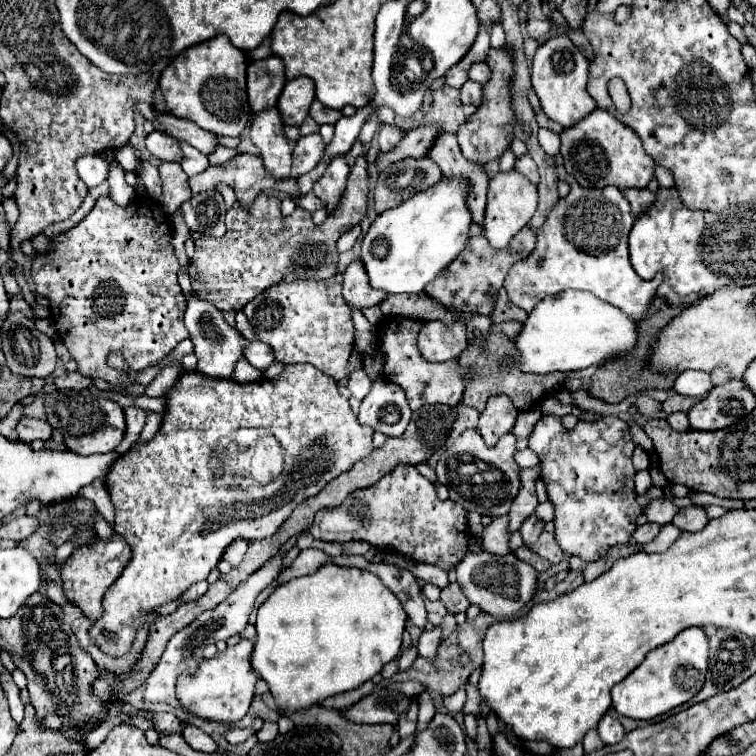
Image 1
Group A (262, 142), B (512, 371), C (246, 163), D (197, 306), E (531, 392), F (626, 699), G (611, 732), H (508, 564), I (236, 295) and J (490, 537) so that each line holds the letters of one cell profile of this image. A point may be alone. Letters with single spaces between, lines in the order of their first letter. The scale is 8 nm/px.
A
B E
C
D
F
G
H
I
J

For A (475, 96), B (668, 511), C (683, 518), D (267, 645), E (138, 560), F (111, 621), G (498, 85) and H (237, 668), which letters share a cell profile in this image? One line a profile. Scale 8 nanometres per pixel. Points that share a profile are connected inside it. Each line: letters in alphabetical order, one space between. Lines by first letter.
A
B
C
D
E F
G
H

